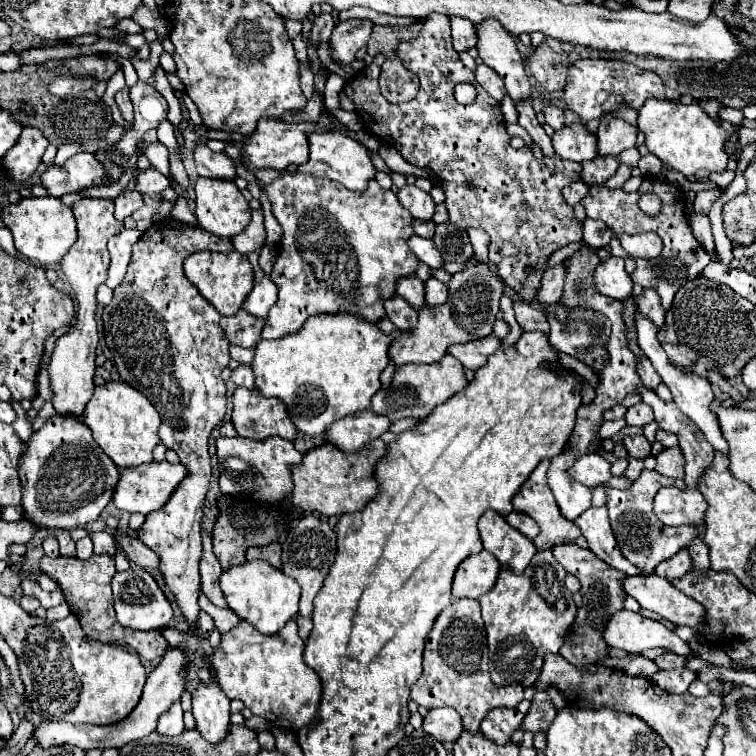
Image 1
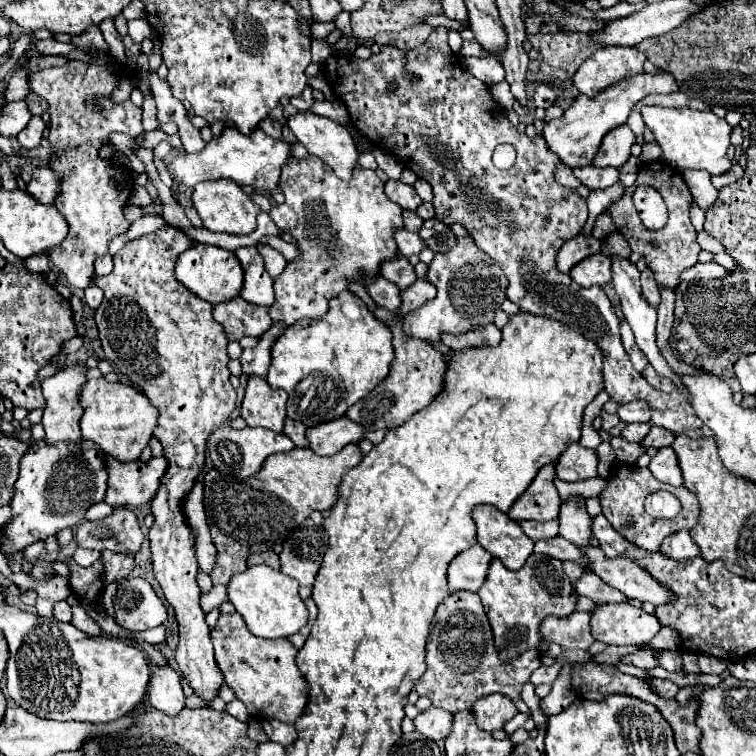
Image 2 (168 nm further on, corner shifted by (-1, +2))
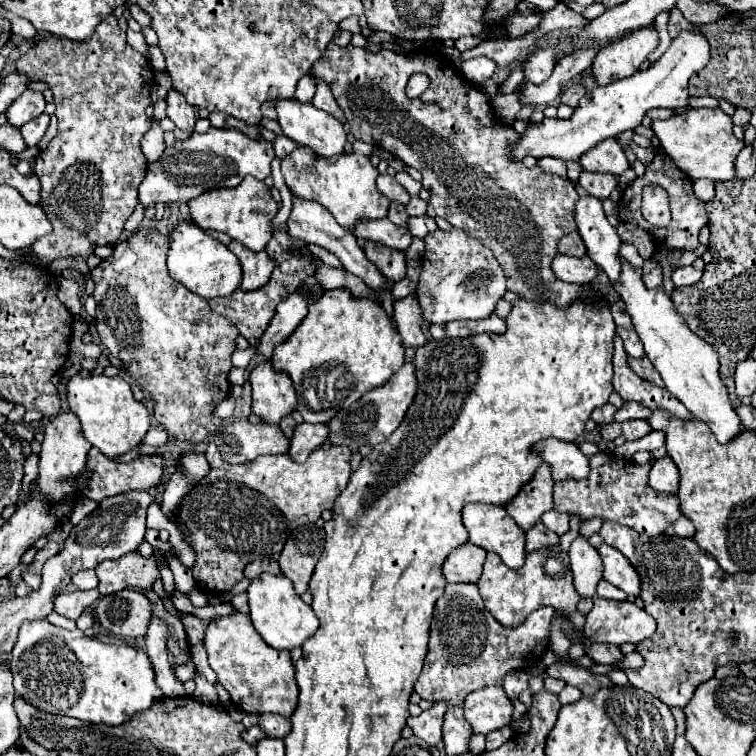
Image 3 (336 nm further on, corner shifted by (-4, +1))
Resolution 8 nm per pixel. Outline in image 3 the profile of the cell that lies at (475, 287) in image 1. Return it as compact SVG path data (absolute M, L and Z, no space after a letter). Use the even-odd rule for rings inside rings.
M460 228L436 230L424 238L426 252L422 256L422 274L416 288L416 298L420 302L422 314L432 324L446 324L452 320L484 320L488 318L496 302L506 292L506 276L480 240L468 236Z

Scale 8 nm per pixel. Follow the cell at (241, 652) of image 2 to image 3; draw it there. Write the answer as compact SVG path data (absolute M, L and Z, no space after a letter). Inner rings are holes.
M232 614L232 616L222 616L214 620L206 628L206 638L204 646L208 652L208 662L210 668L216 672L218 682L228 690L232 702L246 714L264 714L264 712L274 712L282 714L286 718L292 716L298 704L298 684L294 680L294 664L290 660L290 654L286 650L272 650L260 634L256 634L256 628L252 626L248 614Z

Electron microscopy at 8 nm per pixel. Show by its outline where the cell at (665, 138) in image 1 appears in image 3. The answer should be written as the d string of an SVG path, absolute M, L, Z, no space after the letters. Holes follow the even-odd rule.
M688 108L684 114L670 116L668 120L654 120L652 130L664 152L688 178L710 178L714 182L724 182L736 176L734 162L744 146L744 140L734 136L732 116L724 114L720 108Z

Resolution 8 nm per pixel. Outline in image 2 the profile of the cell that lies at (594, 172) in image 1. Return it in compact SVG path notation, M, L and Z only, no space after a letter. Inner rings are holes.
M581 167L573 169L573 175L589 189L607 189L619 181L619 171L613 167Z

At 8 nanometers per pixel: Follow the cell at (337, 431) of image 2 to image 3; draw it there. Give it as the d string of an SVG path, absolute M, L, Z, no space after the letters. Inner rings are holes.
M302 422L294 428L294 434L290 438L290 448L288 448L288 456L294 462L306 462L306 458L310 456L312 450L316 450L318 446L322 446L328 438L328 428L326 424L308 424Z

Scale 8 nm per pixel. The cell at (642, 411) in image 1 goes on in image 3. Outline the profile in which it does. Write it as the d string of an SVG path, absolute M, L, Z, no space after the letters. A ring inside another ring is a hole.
M624 402L624 406L618 408L616 414L614 414L614 422L634 420L634 418L642 418L642 420L646 420L650 414L652 414L652 412L650 412L646 406L638 404L638 402Z

